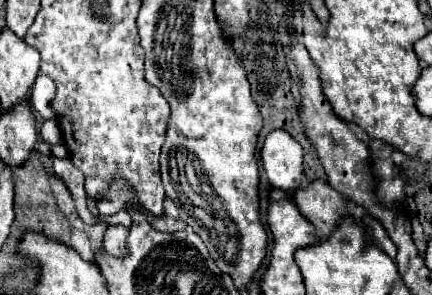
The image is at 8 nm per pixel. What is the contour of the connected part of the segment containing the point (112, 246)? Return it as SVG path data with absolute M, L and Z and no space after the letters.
M109 226L103 240L105 252L113 258L125 258L129 254L127 236L129 236L129 230L125 226Z

